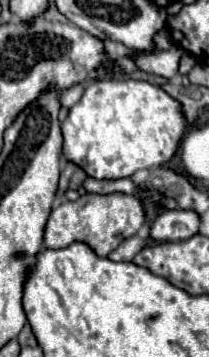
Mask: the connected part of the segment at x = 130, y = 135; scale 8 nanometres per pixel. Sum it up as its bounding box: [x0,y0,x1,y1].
[61,79,183,179]

